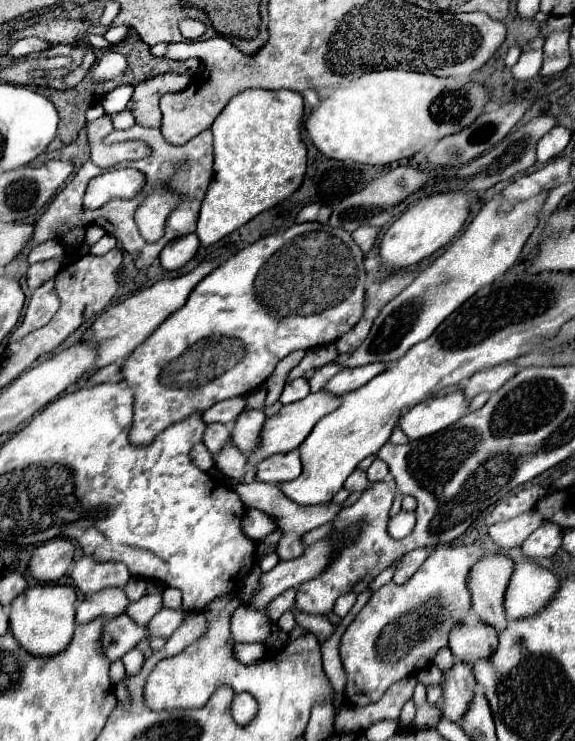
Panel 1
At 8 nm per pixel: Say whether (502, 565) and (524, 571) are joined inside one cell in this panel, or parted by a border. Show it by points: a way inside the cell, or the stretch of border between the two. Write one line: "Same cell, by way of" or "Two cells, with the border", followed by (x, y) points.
Two cells, with the border (508, 621), (505, 614), (503, 602), (505, 590), (507, 589), (515, 564)

